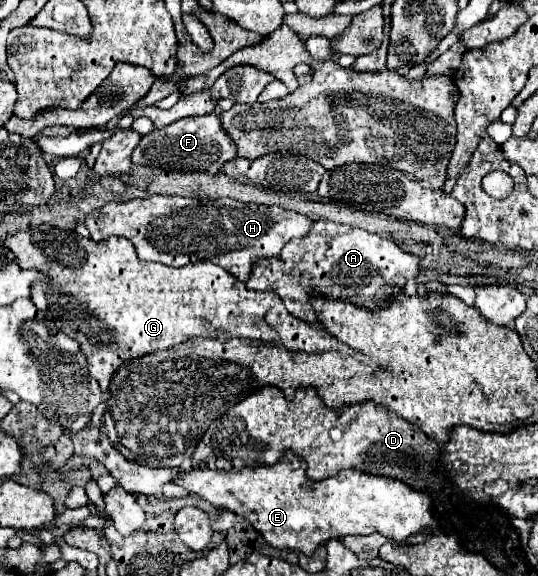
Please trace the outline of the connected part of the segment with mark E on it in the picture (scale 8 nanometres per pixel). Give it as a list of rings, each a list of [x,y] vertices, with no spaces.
[[[284,452],[274,466],[244,466],[242,470],[232,468],[230,472],[200,464],[188,472],[180,472],[172,482],[214,506],[244,516],[270,546],[290,548],[306,556],[312,556],[322,542],[348,534],[366,536],[378,532],[396,542],[404,542],[424,528],[436,526],[430,508],[432,502],[424,492],[394,478],[370,476],[354,468],[312,482],[306,478],[306,462],[294,452]]]

